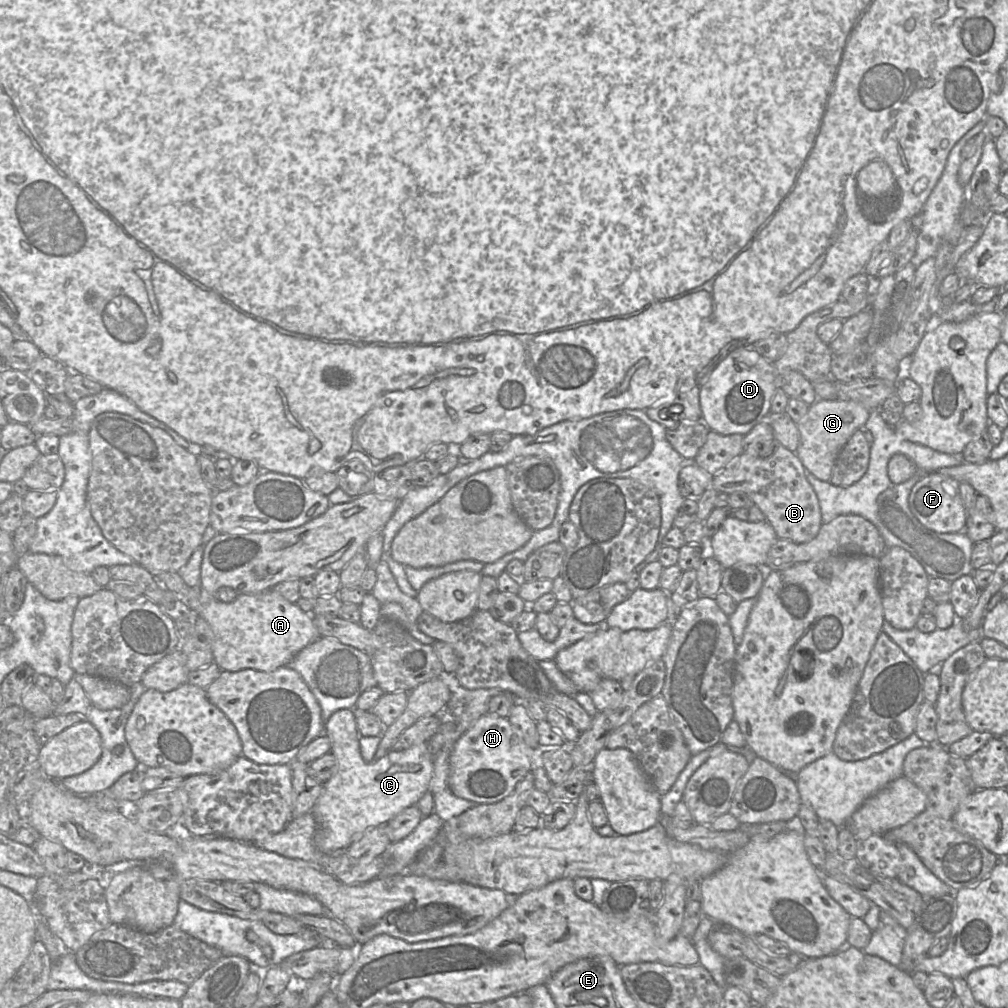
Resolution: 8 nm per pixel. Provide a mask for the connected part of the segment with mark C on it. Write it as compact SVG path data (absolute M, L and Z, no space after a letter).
M352 709L335 712L326 721L323 734L326 734L331 741L330 753L334 755L336 764L331 778L324 783L322 793L311 813L318 824L314 844L322 853L331 855L343 852L369 830L385 825L405 809L416 805L419 799L429 791L434 756L429 752L427 743L421 743L402 751L390 750L375 762L365 762L360 753L360 734Z

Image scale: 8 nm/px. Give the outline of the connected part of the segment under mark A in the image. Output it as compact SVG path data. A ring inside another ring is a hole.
M161 572L157 579L166 590L185 602L194 616L203 618L209 624L213 632L213 662L221 670L274 671L289 665L303 648L321 636L313 615L305 613L274 589L255 594L241 593L234 601L225 603L208 594L200 585L188 586L178 572Z

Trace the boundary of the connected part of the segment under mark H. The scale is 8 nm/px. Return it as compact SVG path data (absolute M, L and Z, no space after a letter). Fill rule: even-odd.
M488 712L455 742L449 757L449 787L457 797L477 805L498 802L531 771L533 750L507 717Z

